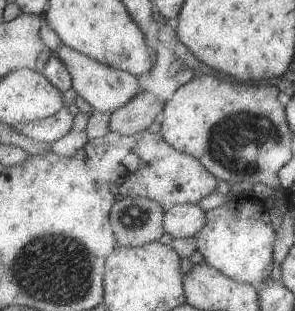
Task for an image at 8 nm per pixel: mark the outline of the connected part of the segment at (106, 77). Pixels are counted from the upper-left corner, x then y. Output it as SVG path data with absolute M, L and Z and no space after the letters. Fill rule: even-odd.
M61 43L53 51L53 56L59 57L67 65L73 77L73 89L95 111L112 113L114 110L125 106L136 94L142 91L137 75L99 62L92 56L71 48L65 43Z

